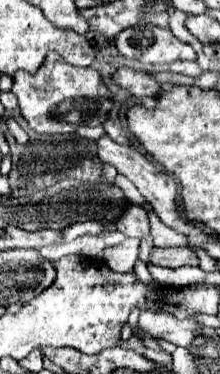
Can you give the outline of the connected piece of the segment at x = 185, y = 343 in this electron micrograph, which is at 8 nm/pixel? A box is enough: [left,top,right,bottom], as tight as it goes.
[139,311,203,347]

